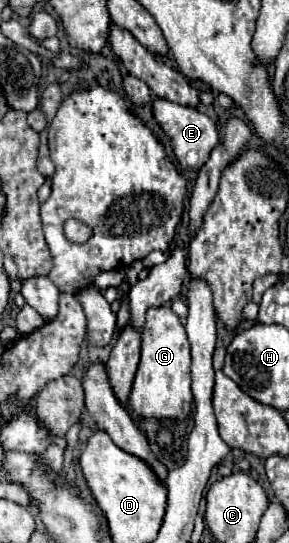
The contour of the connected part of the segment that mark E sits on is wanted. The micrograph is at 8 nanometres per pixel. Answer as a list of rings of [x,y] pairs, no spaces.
[[[157,98],[153,102],[153,114],[155,114],[155,120],[167,132],[167,136],[171,138],[173,152],[175,152],[175,156],[177,156],[177,160],[179,160],[179,164],[183,168],[199,170],[207,162],[207,158],[211,156],[211,150],[215,150],[215,146],[219,146],[219,142],[221,142],[217,124],[207,114],[203,114],[203,112],[199,112],[195,108],[181,106],[181,104]]]

